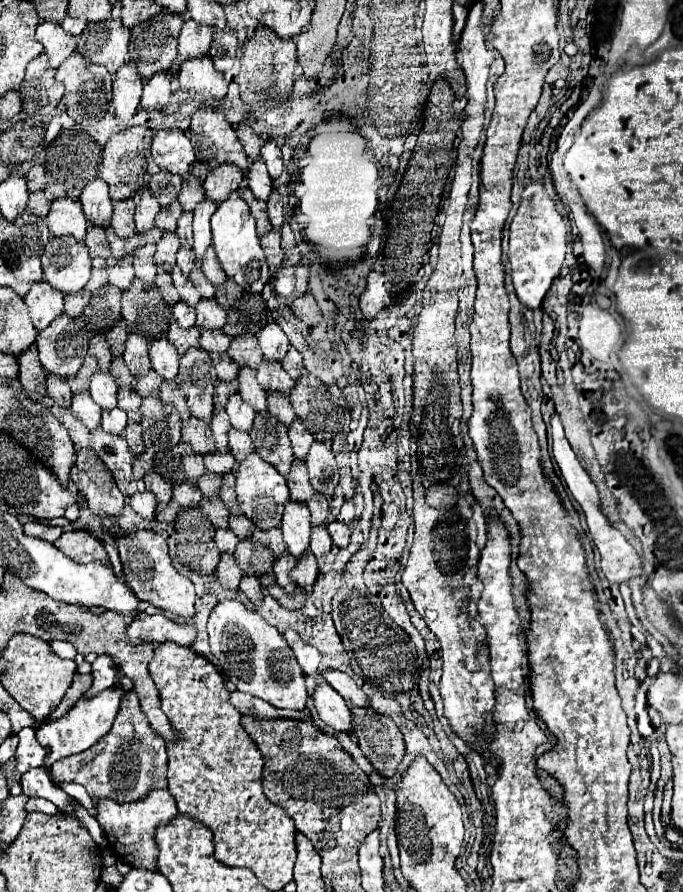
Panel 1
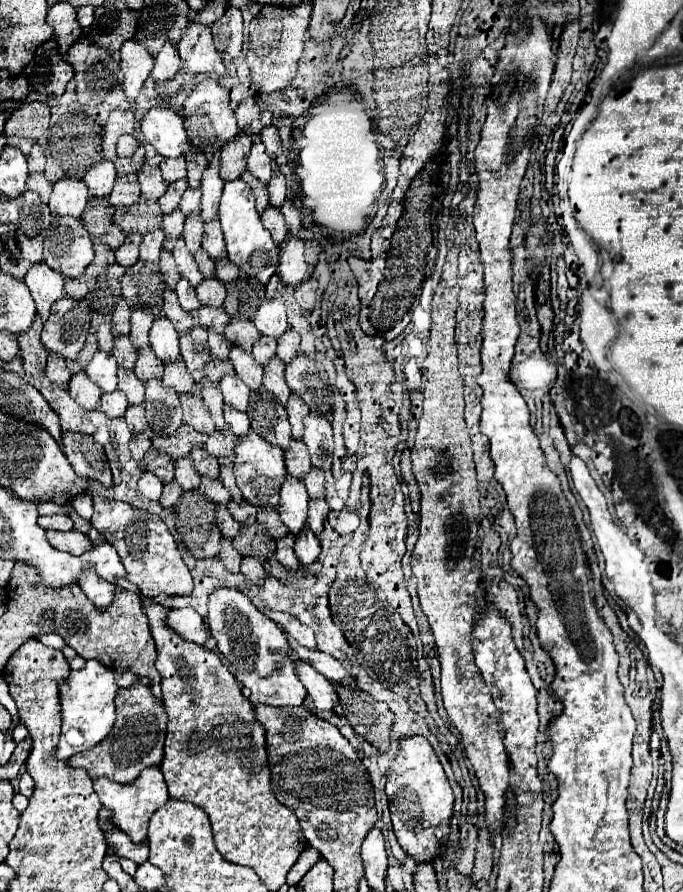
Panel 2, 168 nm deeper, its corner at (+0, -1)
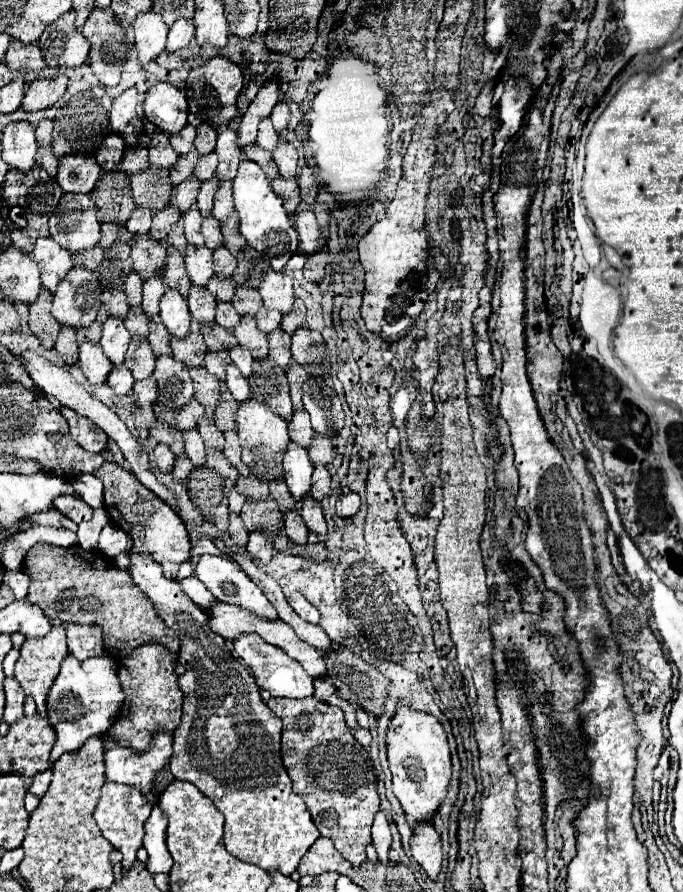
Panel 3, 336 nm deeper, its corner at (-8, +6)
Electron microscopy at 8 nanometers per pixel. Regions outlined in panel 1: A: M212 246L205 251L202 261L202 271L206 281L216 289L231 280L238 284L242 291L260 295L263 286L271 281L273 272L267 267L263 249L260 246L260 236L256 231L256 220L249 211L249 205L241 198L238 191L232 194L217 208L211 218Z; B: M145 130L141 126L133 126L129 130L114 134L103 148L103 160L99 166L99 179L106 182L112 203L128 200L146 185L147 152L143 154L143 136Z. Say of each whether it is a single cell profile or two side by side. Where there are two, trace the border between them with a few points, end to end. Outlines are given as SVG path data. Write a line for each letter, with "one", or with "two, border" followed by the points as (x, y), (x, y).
A: two, border (212, 245), (216, 260), (228, 279)
B: one

